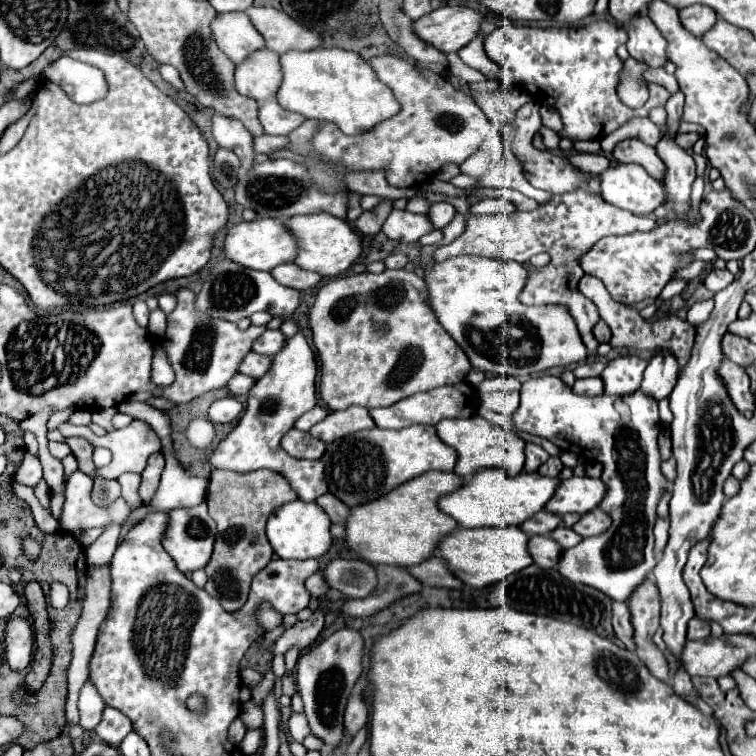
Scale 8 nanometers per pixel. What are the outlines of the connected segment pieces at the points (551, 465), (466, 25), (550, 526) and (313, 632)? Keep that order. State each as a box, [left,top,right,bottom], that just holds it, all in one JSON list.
[[538,456,564,476],[412,6,482,54],[520,510,562,530],[278,614,324,654]]

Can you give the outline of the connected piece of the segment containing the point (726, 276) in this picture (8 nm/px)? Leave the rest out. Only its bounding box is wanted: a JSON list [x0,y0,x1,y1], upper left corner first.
[704,268,734,292]

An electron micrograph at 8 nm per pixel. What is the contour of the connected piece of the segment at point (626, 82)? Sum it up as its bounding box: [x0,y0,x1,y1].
[618,58,648,108]

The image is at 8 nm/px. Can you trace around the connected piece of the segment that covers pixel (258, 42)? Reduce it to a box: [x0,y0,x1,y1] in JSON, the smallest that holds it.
[212,12,266,64]

